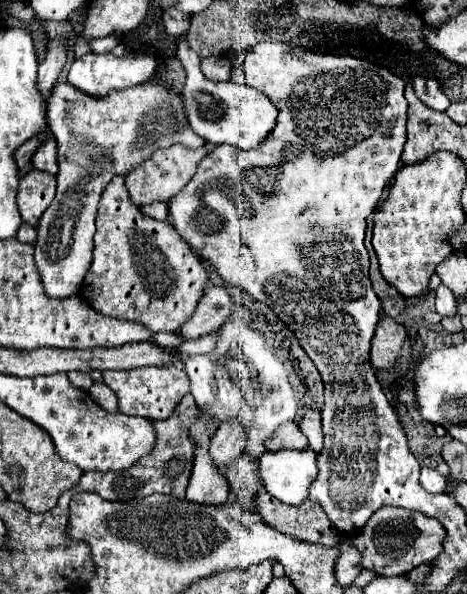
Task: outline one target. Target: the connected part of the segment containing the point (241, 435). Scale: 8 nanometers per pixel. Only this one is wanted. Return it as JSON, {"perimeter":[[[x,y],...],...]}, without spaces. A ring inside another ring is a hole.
{"perimeter":[[[228,418],[222,422],[222,426],[216,430],[212,442],[210,442],[210,456],[218,464],[222,472],[226,472],[226,466],[234,462],[234,458],[244,452],[248,442],[248,430],[238,418]]]}

